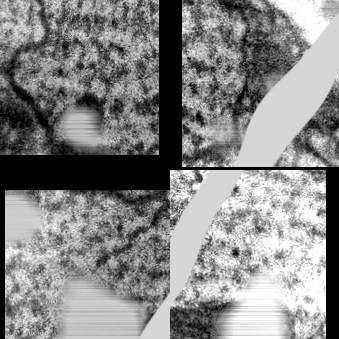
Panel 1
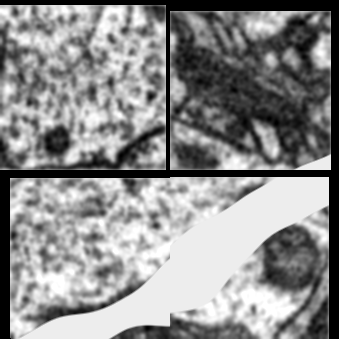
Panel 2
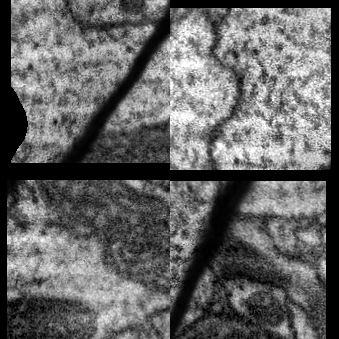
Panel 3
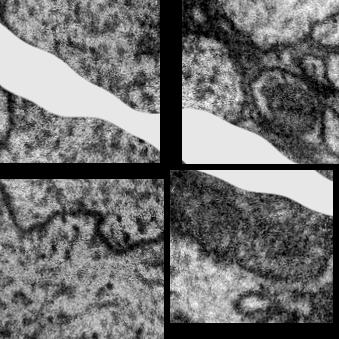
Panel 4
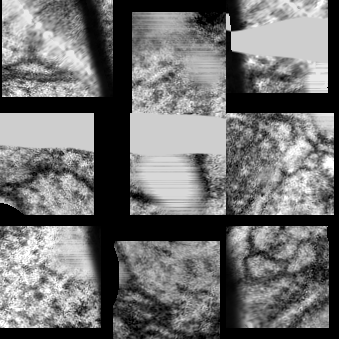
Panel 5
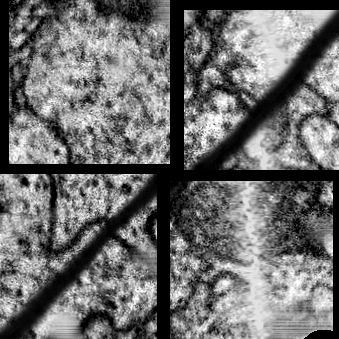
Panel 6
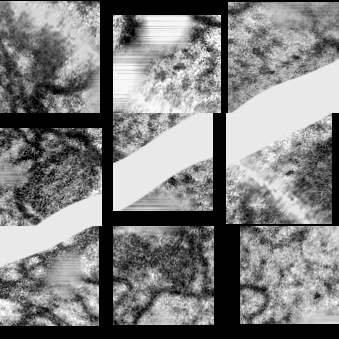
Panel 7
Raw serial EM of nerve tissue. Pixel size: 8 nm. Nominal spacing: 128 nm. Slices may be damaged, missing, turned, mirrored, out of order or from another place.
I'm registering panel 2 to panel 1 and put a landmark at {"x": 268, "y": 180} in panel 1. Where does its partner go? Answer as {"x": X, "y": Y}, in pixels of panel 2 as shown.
{"x": 207, "y": 162}

